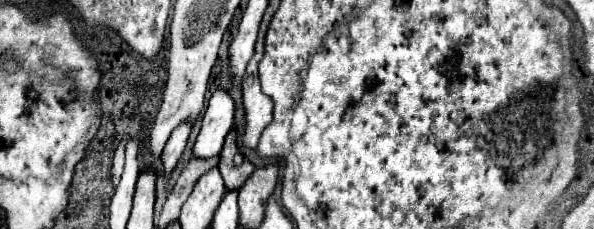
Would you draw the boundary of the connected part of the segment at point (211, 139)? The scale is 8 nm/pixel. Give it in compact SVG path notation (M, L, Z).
M223 88L215 90L203 114L203 124L197 142L193 146L193 156L209 158L219 154L227 132L233 128L233 118L235 118L235 102L231 94Z

